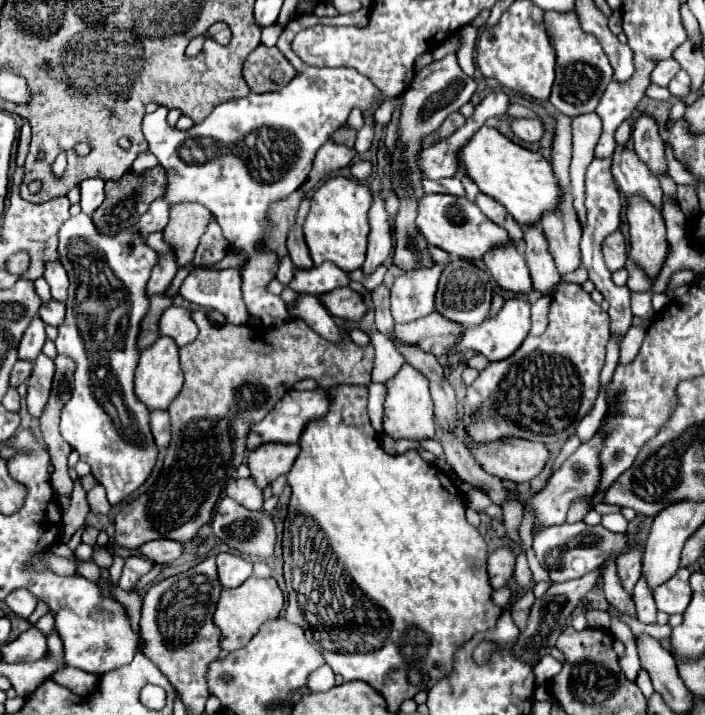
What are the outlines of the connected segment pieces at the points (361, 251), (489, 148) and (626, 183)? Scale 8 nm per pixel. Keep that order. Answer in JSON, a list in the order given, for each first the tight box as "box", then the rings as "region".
[{"box":[303,177,371,271],"region":[[[333,177],[315,191],[311,199],[311,211],[303,225],[305,241],[309,245],[315,265],[331,261],[343,271],[361,269],[367,251],[369,203],[371,203],[371,189],[347,177]]]},{"box":[457,125,561,227],"region":[[[483,125],[457,153],[459,169],[489,197],[497,199],[523,227],[533,225],[541,219],[545,211],[553,211],[557,207],[561,189],[551,171],[547,159],[539,153],[529,151],[497,129]]]},{"box":[613,145,661,207],"region":[[[617,145],[613,153],[613,177],[623,191],[625,199],[633,195],[645,195],[655,207],[661,207],[661,185],[651,169],[637,157],[637,153],[627,145]]]}]

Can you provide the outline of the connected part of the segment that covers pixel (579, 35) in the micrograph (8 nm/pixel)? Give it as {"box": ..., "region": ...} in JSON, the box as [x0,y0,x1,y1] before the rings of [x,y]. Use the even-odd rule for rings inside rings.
{"box":[545,11,613,117],"region":[[[547,11],[545,27],[547,27],[553,47],[557,51],[557,67],[555,67],[557,77],[553,83],[551,97],[549,97],[551,105],[567,117],[593,113],[601,95],[605,93],[607,85],[613,79],[613,67],[609,63],[609,57],[597,43],[595,35],[581,31],[581,27],[577,23],[577,15],[573,15],[573,11],[567,11],[567,13]]]}

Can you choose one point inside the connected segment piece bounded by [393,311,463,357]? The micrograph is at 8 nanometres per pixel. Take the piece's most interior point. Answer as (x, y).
(434, 334)

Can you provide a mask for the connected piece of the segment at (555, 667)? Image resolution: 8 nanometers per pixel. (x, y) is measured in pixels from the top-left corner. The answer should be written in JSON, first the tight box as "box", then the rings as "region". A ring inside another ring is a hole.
{"box":[533,655,561,689],"region":[[[547,655],[545,659],[541,659],[535,667],[533,667],[533,673],[535,673],[535,683],[539,685],[541,683],[541,689],[547,689],[549,687],[549,679],[553,679],[553,675],[557,675],[561,671],[561,663],[557,659],[553,659],[551,655]]]}

